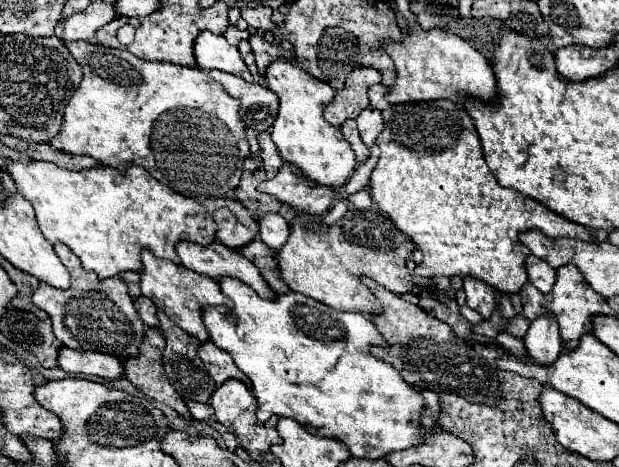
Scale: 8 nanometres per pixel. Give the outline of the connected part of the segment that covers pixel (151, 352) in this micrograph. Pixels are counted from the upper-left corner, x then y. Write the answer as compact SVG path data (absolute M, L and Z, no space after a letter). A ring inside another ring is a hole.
M147 328L145 340L141 344L141 354L125 362L125 378L133 382L133 386L137 386L145 396L165 402L183 418L191 418L185 402L165 378L165 368L161 358L163 348L165 348L163 334L155 328Z

